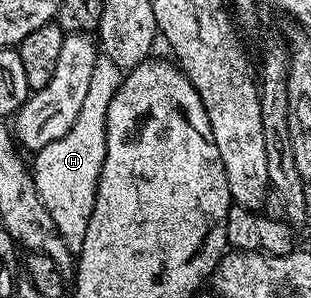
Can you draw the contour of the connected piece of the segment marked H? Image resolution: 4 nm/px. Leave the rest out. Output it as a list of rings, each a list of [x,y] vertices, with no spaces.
[[[104,53],[98,54],[83,106],[79,109],[79,117],[75,117],[75,125],[71,125],[71,129],[67,129],[59,141],[51,141],[51,145],[32,156],[31,174],[35,189],[47,213],[51,213],[51,221],[59,237],[63,237],[73,253],[80,252],[83,237],[87,237],[87,225],[91,221],[99,177],[107,153],[107,109],[111,105],[111,97],[115,97],[121,88],[122,78],[123,68],[115,65],[115,61],[111,61]]]

